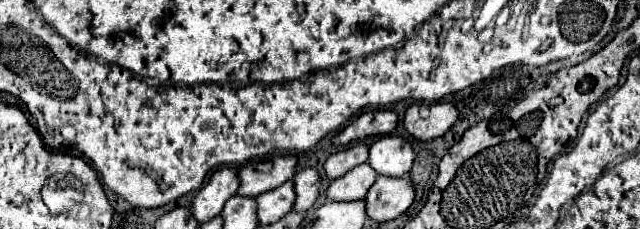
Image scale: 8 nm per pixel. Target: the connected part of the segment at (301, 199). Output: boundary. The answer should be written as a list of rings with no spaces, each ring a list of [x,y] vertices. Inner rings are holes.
[[[315,168],[295,172],[293,184],[295,184],[295,212],[307,212],[319,196],[321,186],[319,172]]]

